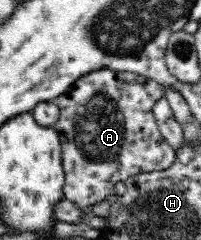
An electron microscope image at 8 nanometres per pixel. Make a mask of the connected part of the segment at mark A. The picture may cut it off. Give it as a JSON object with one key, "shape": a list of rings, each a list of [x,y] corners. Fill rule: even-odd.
{"shape":[[[102,69],[81,76],[67,92],[51,100],[59,107],[59,120],[54,129],[61,139],[65,199],[74,202],[83,213],[91,215],[93,205],[113,193],[117,182],[125,182],[136,174],[165,170],[175,162],[176,152],[161,134],[153,114],[154,104],[163,96],[165,88],[151,78]]]}

